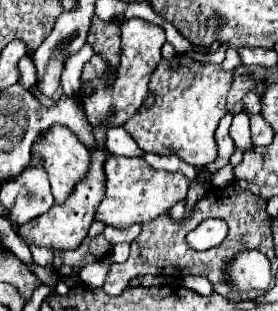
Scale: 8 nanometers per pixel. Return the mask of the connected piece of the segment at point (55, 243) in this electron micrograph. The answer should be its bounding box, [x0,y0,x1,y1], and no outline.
[17,124,107,250]

